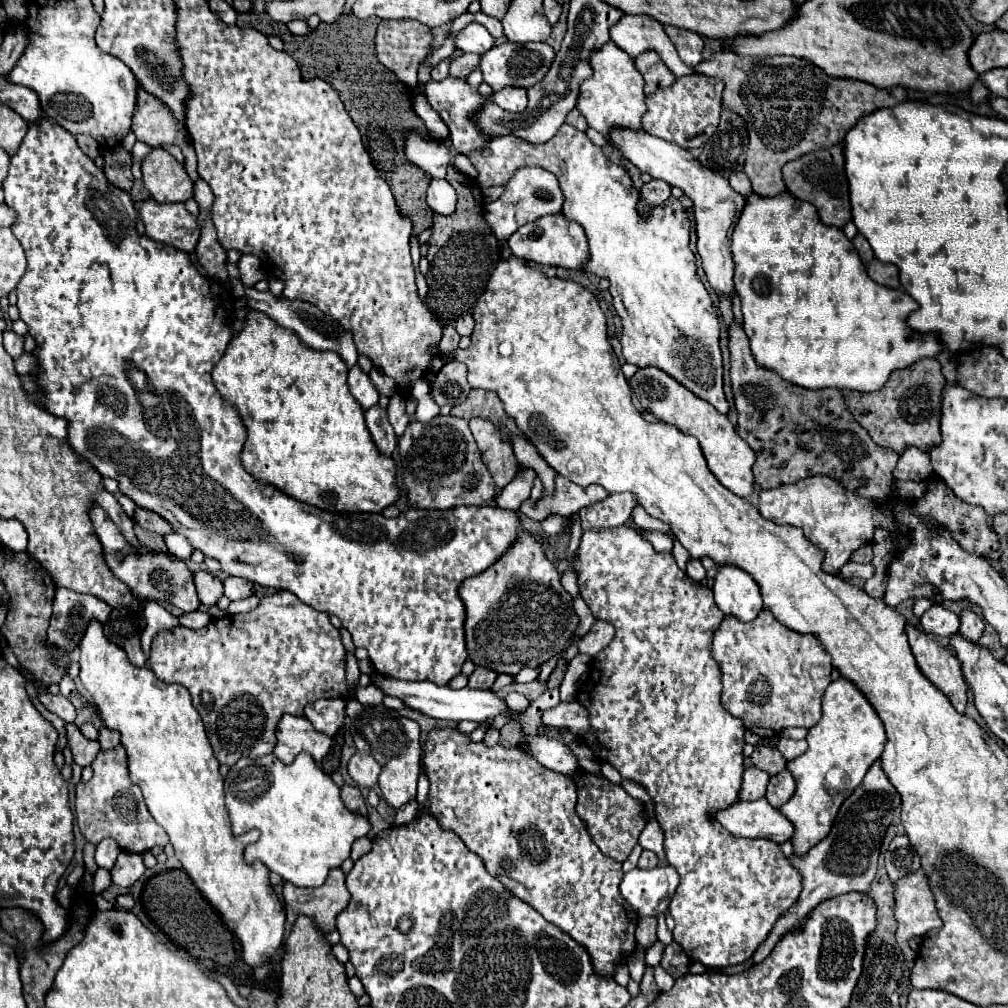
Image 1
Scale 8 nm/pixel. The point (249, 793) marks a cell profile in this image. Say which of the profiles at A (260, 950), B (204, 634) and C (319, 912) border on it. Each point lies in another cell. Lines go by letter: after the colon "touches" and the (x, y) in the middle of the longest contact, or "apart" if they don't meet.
A: touches (242, 834)
B: touches (249, 758)
C: touches (311, 887)

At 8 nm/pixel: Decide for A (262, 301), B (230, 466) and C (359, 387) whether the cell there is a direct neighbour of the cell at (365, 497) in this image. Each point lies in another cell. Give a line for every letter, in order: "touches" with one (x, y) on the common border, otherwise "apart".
A: touches (297, 335)
B: touches (244, 444)
C: touches (351, 393)

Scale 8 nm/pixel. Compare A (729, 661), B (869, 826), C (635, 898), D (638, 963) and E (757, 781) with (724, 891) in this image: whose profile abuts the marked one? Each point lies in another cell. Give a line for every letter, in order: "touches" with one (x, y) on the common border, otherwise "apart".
A: touches (720, 676)
B: touches (782, 912)
C: touches (678, 884)
D: apart
E: touches (740, 784)

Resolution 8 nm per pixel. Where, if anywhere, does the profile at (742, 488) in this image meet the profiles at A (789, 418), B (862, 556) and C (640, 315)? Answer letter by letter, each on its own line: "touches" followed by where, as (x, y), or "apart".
A: touches (752, 451)
B: apart
C: touches (686, 387)

